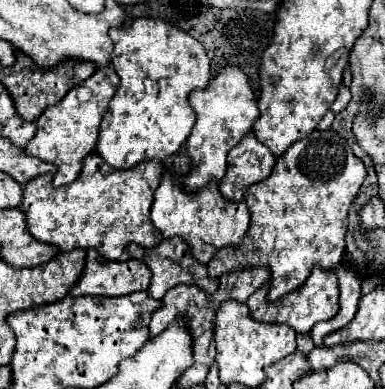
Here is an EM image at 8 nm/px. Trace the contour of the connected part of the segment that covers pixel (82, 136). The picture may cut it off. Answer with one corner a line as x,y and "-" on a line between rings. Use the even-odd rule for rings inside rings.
112,65
98,67
90,79
86,79
82,85
68,91
68,95
60,103
48,107
38,117
38,121
36,121
38,131
36,131
34,139
28,141
24,151
26,151
26,155
38,157
38,159
58,167
58,173
54,175
54,187
64,187
80,175
84,157
96,149
100,121
106,115
108,103
114,97
118,85
120,85
120,79

